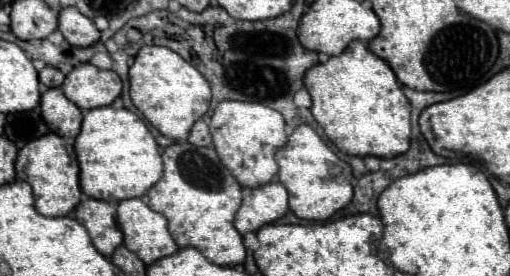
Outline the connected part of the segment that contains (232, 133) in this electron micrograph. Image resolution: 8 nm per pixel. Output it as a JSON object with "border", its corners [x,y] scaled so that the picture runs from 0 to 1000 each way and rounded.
{"border":[[[431,366],[412,431],[412,482],[435,598],[475,678],[522,670],[541,641],[545,591],[537,576],[537,547],[565,504],[557,424],[541,395],[514,373]]]}

